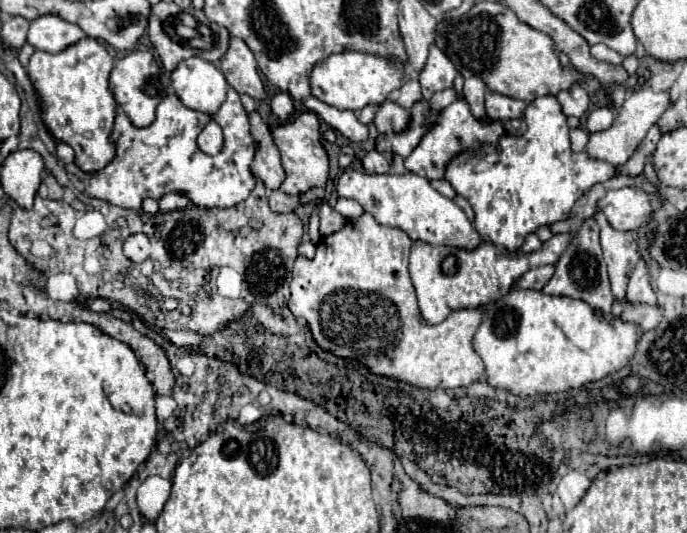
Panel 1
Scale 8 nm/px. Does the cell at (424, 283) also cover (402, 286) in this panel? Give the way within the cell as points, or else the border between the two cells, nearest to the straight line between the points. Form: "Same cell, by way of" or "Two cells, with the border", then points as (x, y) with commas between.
Two cells, with the border (413, 245), (410, 251), (408, 269), (410, 272), (411, 280), (413, 281), (413, 286), (416, 290), (416, 297), (418, 300), (421, 316), (429, 323)

